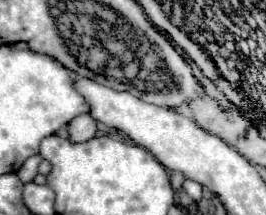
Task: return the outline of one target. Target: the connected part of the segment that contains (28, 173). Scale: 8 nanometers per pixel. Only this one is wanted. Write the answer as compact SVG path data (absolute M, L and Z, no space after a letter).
M37 154L37 156L29 156L27 160L25 160L25 164L17 170L17 176L23 180L23 182L31 182L35 176L37 176L37 166L39 166L39 162L41 162L43 158Z

